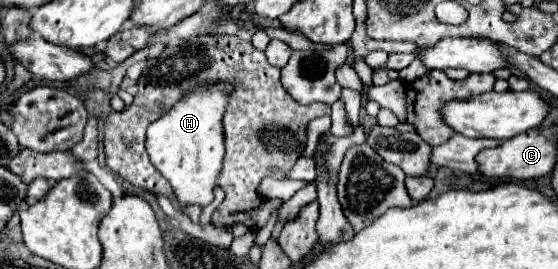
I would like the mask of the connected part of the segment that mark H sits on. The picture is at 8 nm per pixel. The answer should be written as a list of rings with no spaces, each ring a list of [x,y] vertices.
[[[216,84],[216,86],[206,86],[206,88],[200,86],[200,90],[192,90],[192,94],[184,102],[178,102],[172,110],[168,110],[164,118],[148,126],[146,150],[150,154],[150,162],[170,182],[180,206],[186,206],[186,204],[206,206],[214,200],[212,190],[216,186],[216,178],[220,174],[220,166],[224,158],[224,130],[220,126],[220,116],[224,116],[224,102],[228,102],[230,88],[232,86],[228,84]]]

